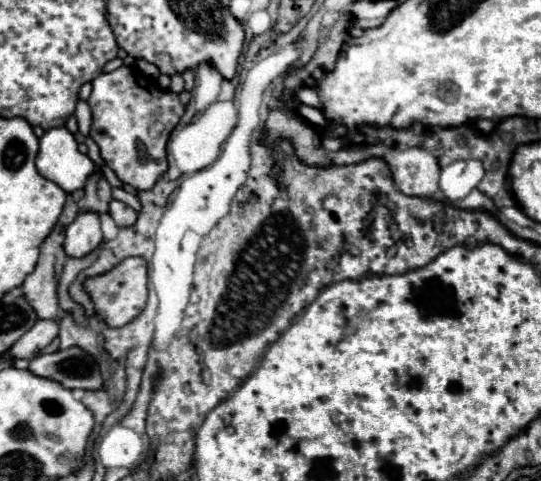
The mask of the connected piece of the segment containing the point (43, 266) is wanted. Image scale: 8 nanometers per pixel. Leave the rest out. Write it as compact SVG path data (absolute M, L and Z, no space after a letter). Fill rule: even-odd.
M67 195L67 203L65 203L65 209L55 225L55 229L51 231L51 235L45 239L43 247L41 247L41 255L39 255L39 261L37 261L37 267L31 275L27 275L27 279L23 281L21 289L23 289L23 297L27 299L27 303L31 303L31 307L35 309L37 313L37 319L57 319L59 315L59 303L57 303L57 281L59 281L59 275L61 275L61 269L67 261L67 255L63 251L63 241L65 241L65 229L67 225L73 223L73 219L77 217L79 213L79 207L75 203L75 199L71 195Z

